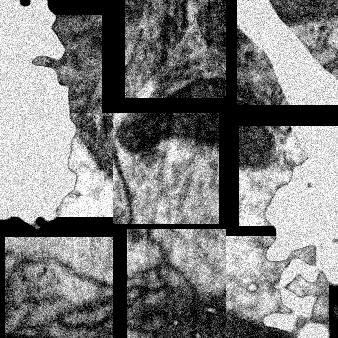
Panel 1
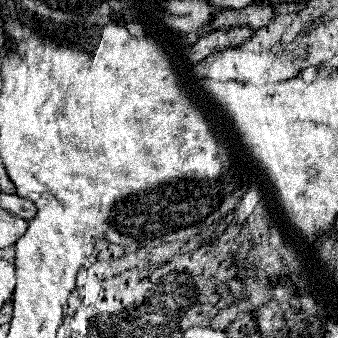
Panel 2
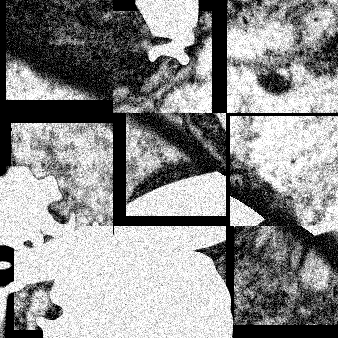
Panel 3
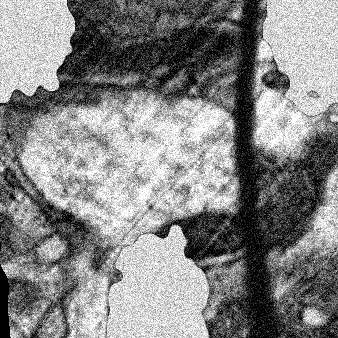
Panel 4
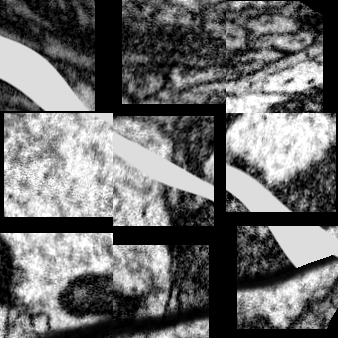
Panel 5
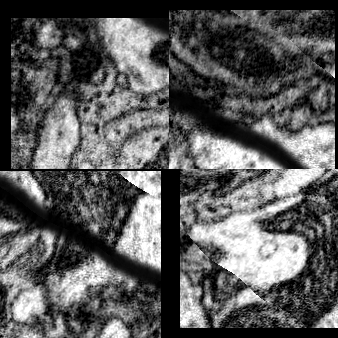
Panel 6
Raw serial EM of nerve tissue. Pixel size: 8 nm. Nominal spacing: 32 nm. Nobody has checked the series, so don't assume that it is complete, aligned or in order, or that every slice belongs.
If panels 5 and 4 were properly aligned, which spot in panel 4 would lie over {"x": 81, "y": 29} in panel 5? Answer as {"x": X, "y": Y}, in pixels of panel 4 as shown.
{"x": 115, "y": 48}

